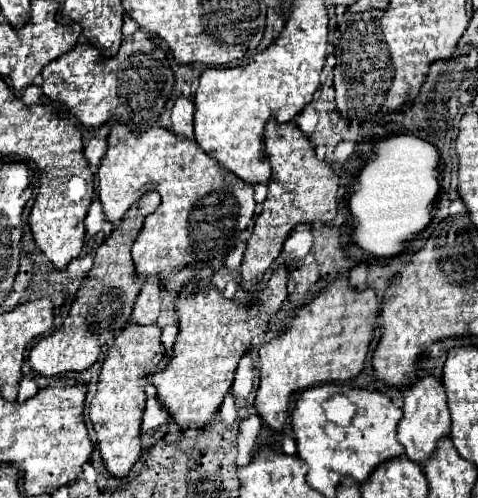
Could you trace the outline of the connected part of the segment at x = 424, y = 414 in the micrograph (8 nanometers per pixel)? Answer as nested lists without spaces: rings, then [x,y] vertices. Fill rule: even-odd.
[[[422,375],[414,385],[404,391],[404,415],[398,425],[398,441],[406,449],[406,457],[420,467],[434,455],[436,445],[442,437],[450,435],[450,411],[446,405],[446,393],[442,383],[432,375]]]

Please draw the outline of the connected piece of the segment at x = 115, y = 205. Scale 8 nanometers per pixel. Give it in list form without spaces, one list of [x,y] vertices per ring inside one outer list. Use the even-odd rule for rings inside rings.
[[[114,125],[108,135],[108,151],[98,169],[98,197],[106,215],[114,227],[124,213],[148,191],[158,191],[162,203],[144,219],[144,229],[138,235],[132,249],[136,275],[140,279],[158,277],[170,293],[196,293],[212,275],[224,265],[226,255],[236,247],[238,237],[250,225],[254,213],[254,189],[226,171],[218,161],[208,157],[192,139],[172,135],[162,127],[144,127],[140,133],[130,133],[124,125]]]

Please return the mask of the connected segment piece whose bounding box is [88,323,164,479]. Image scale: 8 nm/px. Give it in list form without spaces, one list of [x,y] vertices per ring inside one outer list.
[[[128,323],[126,329],[116,337],[112,349],[100,369],[98,391],[90,405],[90,421],[98,433],[100,453],[104,459],[106,469],[116,477],[124,479],[134,463],[142,455],[140,445],[140,423],[144,415],[144,387],[148,383],[148,375],[158,367],[164,357],[164,347],[160,343],[160,329],[158,325],[134,325]]]

